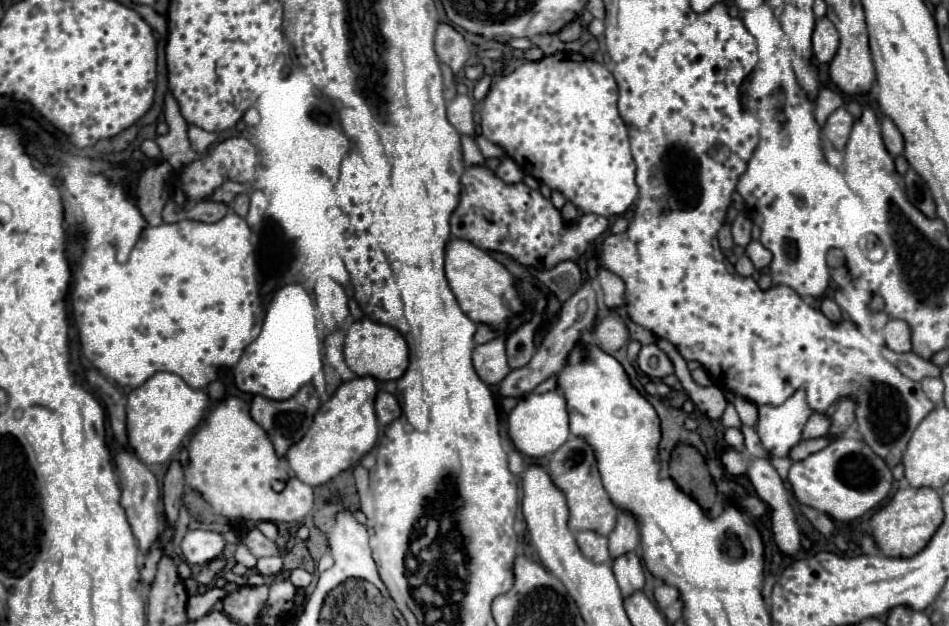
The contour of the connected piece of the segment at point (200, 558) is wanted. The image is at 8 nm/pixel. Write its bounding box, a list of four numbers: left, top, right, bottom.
[181,530,225,564]

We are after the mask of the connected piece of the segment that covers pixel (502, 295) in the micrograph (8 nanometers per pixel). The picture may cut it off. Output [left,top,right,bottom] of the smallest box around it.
[445,238,523,332]

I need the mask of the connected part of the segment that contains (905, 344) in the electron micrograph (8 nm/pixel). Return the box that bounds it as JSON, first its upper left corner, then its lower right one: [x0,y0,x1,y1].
[885,320,911,352]

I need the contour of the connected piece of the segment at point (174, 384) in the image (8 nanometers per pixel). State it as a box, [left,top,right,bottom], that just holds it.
[127,372,207,464]

